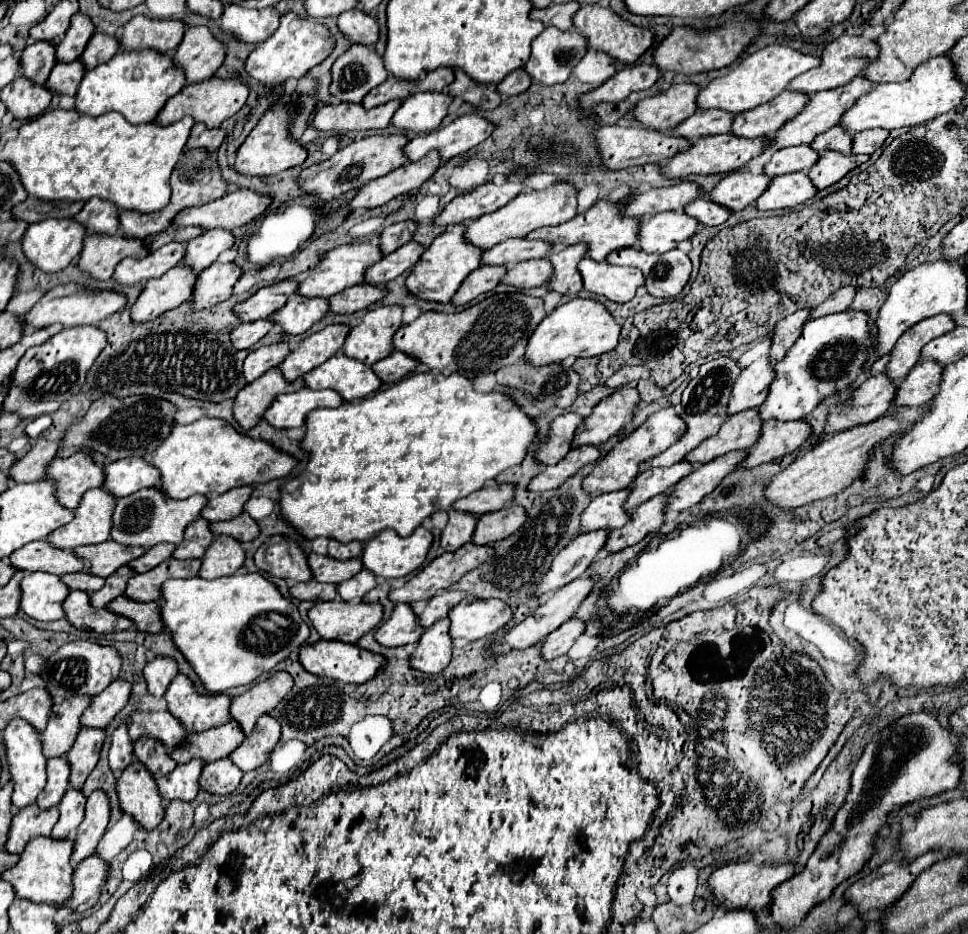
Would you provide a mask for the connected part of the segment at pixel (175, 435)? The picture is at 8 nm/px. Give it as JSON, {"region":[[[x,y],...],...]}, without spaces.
{"region":[[[201,418],[187,426],[175,426],[171,436],[155,450],[151,464],[161,472],[161,488],[169,498],[181,500],[193,494],[223,494],[237,486],[253,486],[291,474],[299,460],[277,450],[271,442],[237,432],[221,418]]]}

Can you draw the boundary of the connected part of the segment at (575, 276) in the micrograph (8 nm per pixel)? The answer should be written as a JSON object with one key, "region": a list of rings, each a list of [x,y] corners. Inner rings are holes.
{"region":[[[581,244],[567,246],[567,248],[551,254],[549,260],[555,268],[555,276],[549,282],[551,290],[555,290],[559,294],[571,294],[573,296],[583,288],[581,274],[577,270],[583,256],[587,256],[587,246],[581,246]]]}

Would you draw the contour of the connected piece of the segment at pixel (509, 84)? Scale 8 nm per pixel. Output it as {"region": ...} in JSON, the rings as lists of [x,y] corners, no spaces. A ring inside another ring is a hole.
{"region":[[[521,68],[521,70],[515,70],[513,74],[509,74],[509,78],[505,78],[505,82],[499,82],[497,90],[501,90],[503,98],[509,98],[509,96],[523,94],[529,86],[531,86],[531,80]]]}

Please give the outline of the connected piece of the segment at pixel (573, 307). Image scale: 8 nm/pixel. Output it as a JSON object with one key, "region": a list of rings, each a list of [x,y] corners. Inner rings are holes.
{"region":[[[573,298],[563,306],[557,306],[533,332],[527,344],[525,358],[535,364],[551,364],[551,362],[561,362],[567,356],[599,356],[609,350],[613,350],[619,342],[621,334],[621,324],[613,318],[613,314],[601,304],[599,300],[589,300],[589,298]]]}

